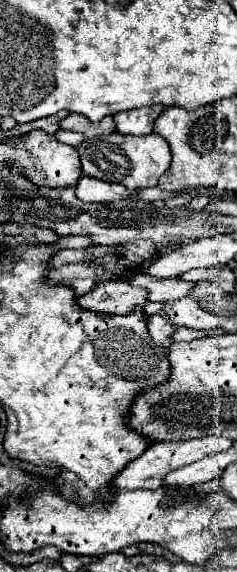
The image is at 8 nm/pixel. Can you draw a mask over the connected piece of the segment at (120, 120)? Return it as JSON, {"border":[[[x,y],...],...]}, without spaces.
{"border":[[[162,105],[154,107],[142,107],[142,109],[130,109],[130,111],[120,111],[114,115],[116,131],[124,135],[146,135],[152,133],[156,117],[162,113]]]}

